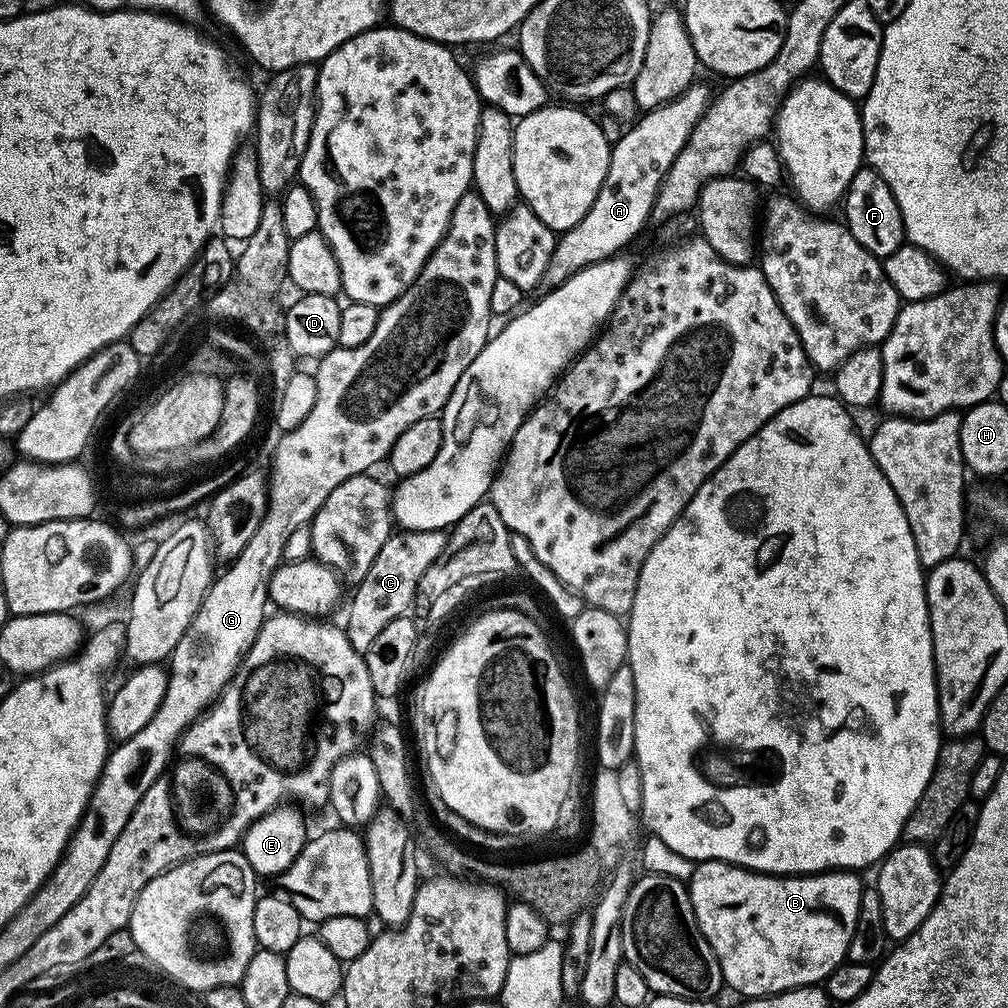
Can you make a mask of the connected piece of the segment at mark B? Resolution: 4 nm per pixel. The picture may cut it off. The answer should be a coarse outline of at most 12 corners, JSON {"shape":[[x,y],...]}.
{"shape":[[692,869],[698,926],[741,997],[845,963],[855,871]]}

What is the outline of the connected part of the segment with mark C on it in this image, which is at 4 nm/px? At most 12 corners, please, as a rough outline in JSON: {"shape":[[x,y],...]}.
{"shape":[[393,531],[355,585],[346,631],[370,650],[412,607],[449,533]]}

